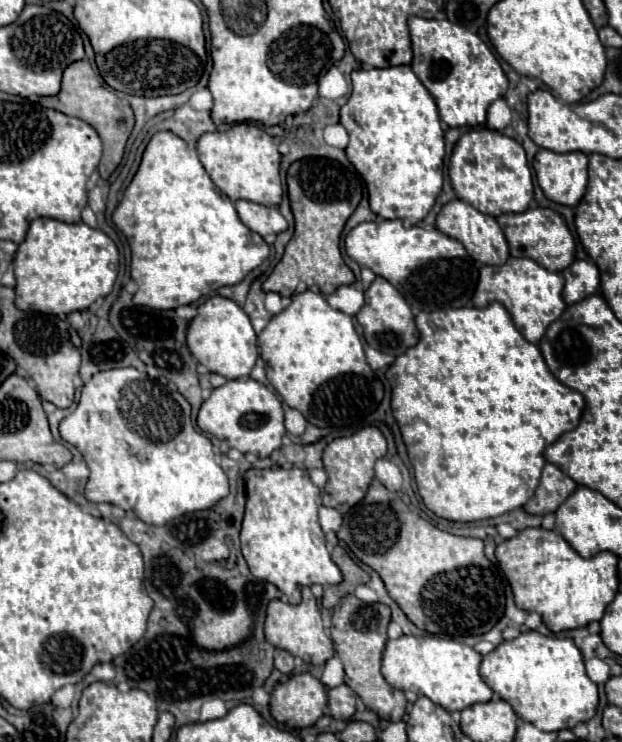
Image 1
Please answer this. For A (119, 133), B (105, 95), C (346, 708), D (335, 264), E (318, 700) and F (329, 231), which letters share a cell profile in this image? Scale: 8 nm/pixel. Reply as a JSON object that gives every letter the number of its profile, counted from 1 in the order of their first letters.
{"A":1,"B":1,"C":2,"D":3,"E":4,"F":3}

